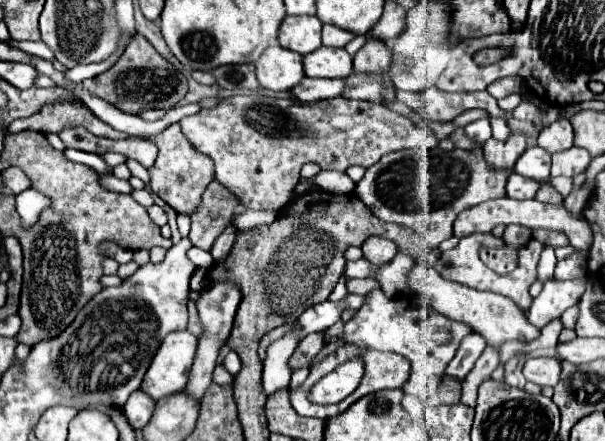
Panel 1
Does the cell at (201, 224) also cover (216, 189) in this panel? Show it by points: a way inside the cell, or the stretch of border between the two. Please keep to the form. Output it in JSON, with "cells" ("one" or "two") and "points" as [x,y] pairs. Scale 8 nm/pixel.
{"cells":"one","points":[[208,206]]}

